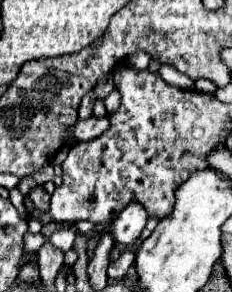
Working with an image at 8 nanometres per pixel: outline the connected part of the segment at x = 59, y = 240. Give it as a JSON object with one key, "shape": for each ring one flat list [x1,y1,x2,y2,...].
{"shape":[[62,227,62,229,58,229,58,231,50,237,50,243,52,243,54,247,62,249,62,251,68,251,68,249,72,249,74,239,76,239,76,231]]}

